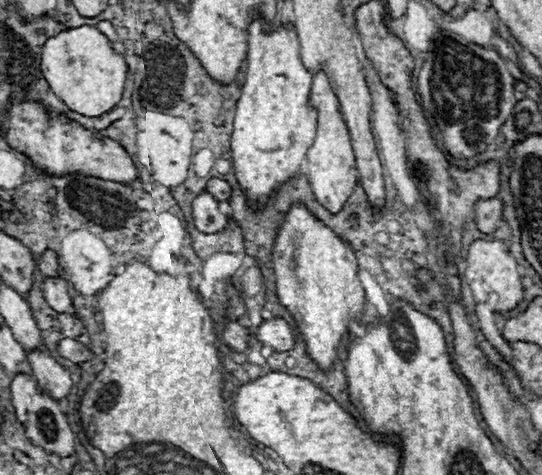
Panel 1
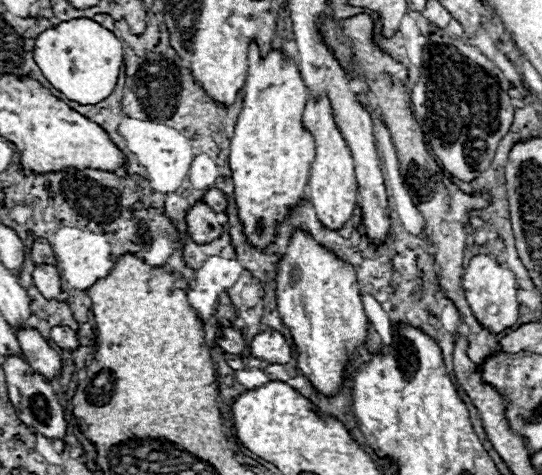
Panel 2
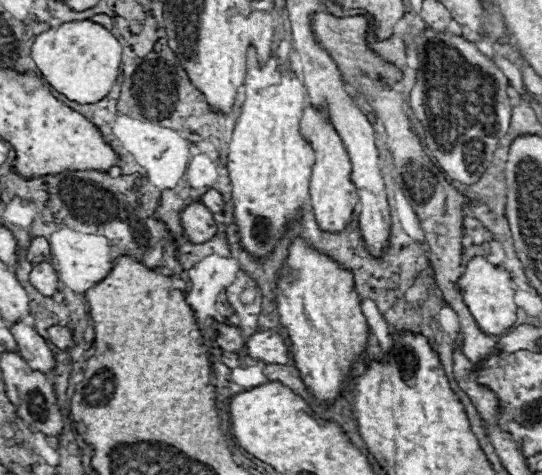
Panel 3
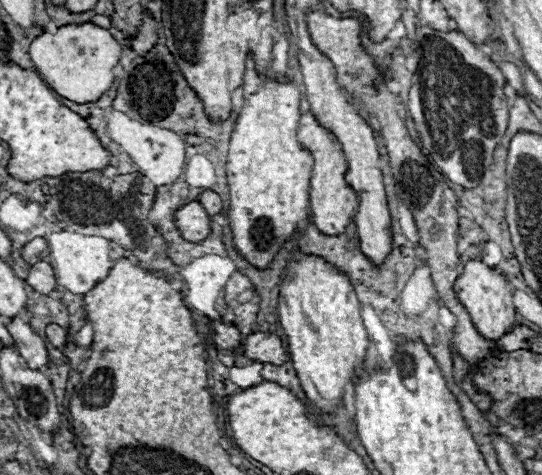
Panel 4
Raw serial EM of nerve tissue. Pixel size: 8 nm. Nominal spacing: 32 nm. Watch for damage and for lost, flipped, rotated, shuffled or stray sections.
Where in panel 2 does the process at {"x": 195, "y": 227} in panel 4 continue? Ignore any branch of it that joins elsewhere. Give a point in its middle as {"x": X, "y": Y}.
{"x": 203, "y": 227}

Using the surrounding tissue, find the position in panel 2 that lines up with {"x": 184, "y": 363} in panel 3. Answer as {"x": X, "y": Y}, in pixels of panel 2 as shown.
{"x": 184, "y": 363}

